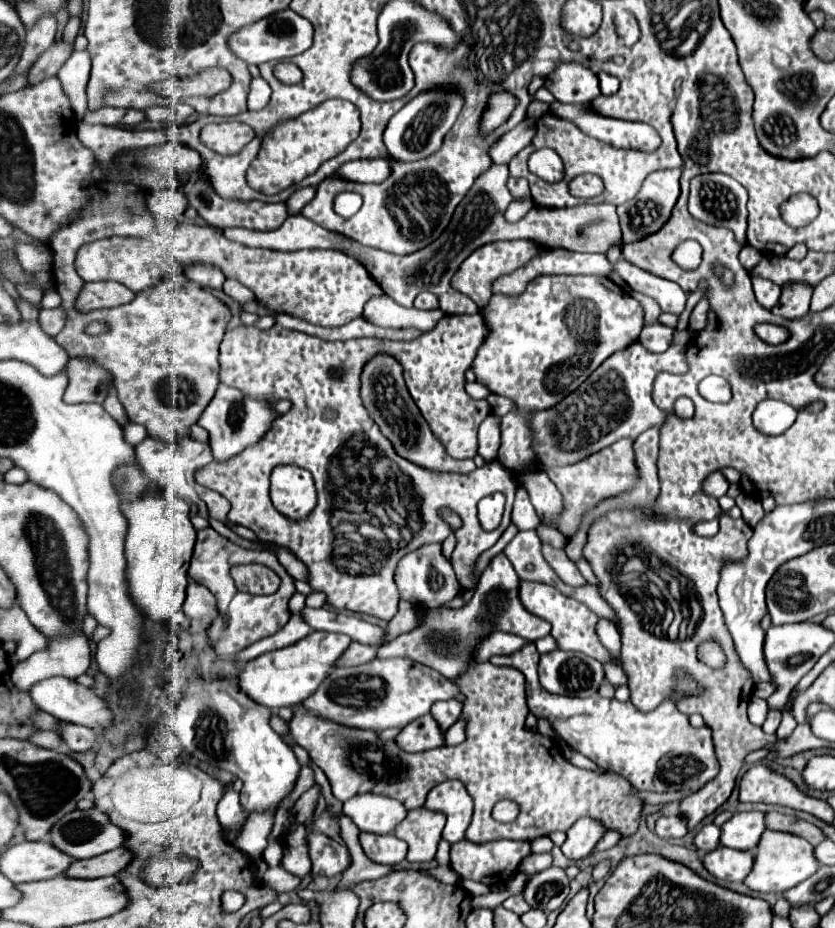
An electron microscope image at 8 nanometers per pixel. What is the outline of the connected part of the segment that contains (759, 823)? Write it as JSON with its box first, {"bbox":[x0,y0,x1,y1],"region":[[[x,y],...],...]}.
{"bbox":[719,811,765,851],"region":[[[757,811],[735,813],[727,823],[721,825],[721,839],[719,839],[721,845],[739,849],[739,851],[755,849],[765,829],[763,821],[765,821],[765,815]]]}

